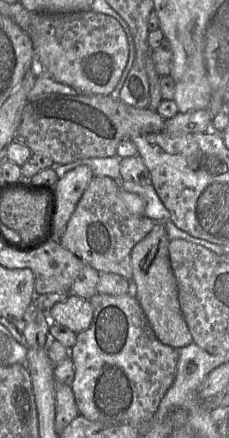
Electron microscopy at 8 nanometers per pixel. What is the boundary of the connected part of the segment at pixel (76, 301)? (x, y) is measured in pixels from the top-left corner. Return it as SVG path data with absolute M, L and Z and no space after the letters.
M68 294L66 299L48 310L51 323L57 323L79 333L87 329L92 321L93 308L90 300L74 294Z

